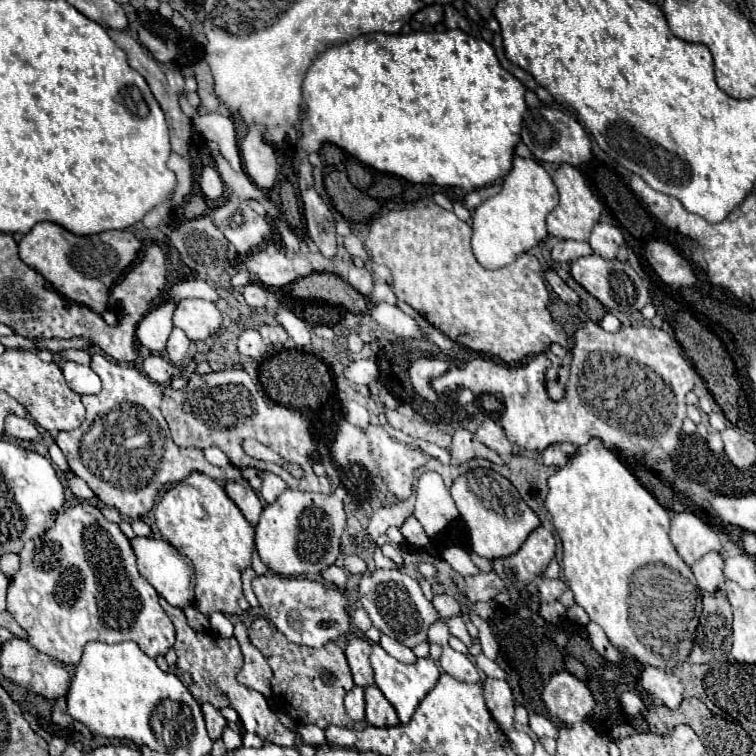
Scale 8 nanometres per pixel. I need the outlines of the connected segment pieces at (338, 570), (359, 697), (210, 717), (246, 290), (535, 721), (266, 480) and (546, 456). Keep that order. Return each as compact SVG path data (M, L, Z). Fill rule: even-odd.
M329 566L325 572L323 572L323 578L327 580L327 582L331 582L331 584L335 584L337 588L345 588L345 584L347 584L347 574L345 574L345 570L341 568L341 566Z
M355 686L347 696L345 696L345 710L351 716L353 722L361 724L365 720L365 698L363 698L363 688Z
M203 702L201 704L201 712L203 712L203 716L205 716L205 726L207 726L207 732L209 732L209 738L211 740L217 740L217 738L221 738L221 732L223 732L223 728L225 728L225 718L221 718L219 714L217 714L217 710L209 704L209 702Z
M247 284L247 286L243 286L243 298L245 298L245 302L249 304L249 306L253 306L253 308L261 308L261 306L265 306L265 302L267 302L267 290L261 286L261 284Z
M529 714L529 728L539 736L549 736L549 738L557 738L557 728L551 720L547 720L541 714Z
M263 472L261 480L263 480L261 496L263 496L263 500L267 500L269 504L271 504L271 502L275 502L275 498L277 498L285 488L287 488L287 486L285 486L285 482L283 482L277 474L271 474L271 472Z
M551 444L547 450L541 452L543 464L545 466L565 466L569 462L569 458L575 454L575 446L573 444Z

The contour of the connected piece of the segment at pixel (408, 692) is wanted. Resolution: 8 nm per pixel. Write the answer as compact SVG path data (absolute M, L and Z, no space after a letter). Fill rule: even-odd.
M373 644L371 652L371 666L375 672L375 684L383 692L383 696L389 700L389 704L395 708L401 724L407 724L411 716L415 714L419 702L429 694L429 690L437 684L439 680L439 670L431 658L419 658L413 664L403 664L389 656L379 644Z

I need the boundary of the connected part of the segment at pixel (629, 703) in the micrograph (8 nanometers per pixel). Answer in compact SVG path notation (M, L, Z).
M623 692L623 696L621 696L621 706L623 706L623 710L625 710L629 716L637 716L637 714L645 708L645 704L641 702L641 698L639 698L637 694L631 694L631 692Z

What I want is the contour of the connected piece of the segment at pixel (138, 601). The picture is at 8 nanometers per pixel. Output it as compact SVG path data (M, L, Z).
M77 504L57 514L55 524L41 536L25 542L19 552L21 566L9 582L7 612L29 634L29 644L39 652L53 656L63 664L77 664L83 654L83 646L91 640L99 642L137 642L149 656L165 656L175 644L175 628L159 606L155 588L141 578L135 566L135 554L129 540L123 536L117 524L105 520L99 508L91 504Z

